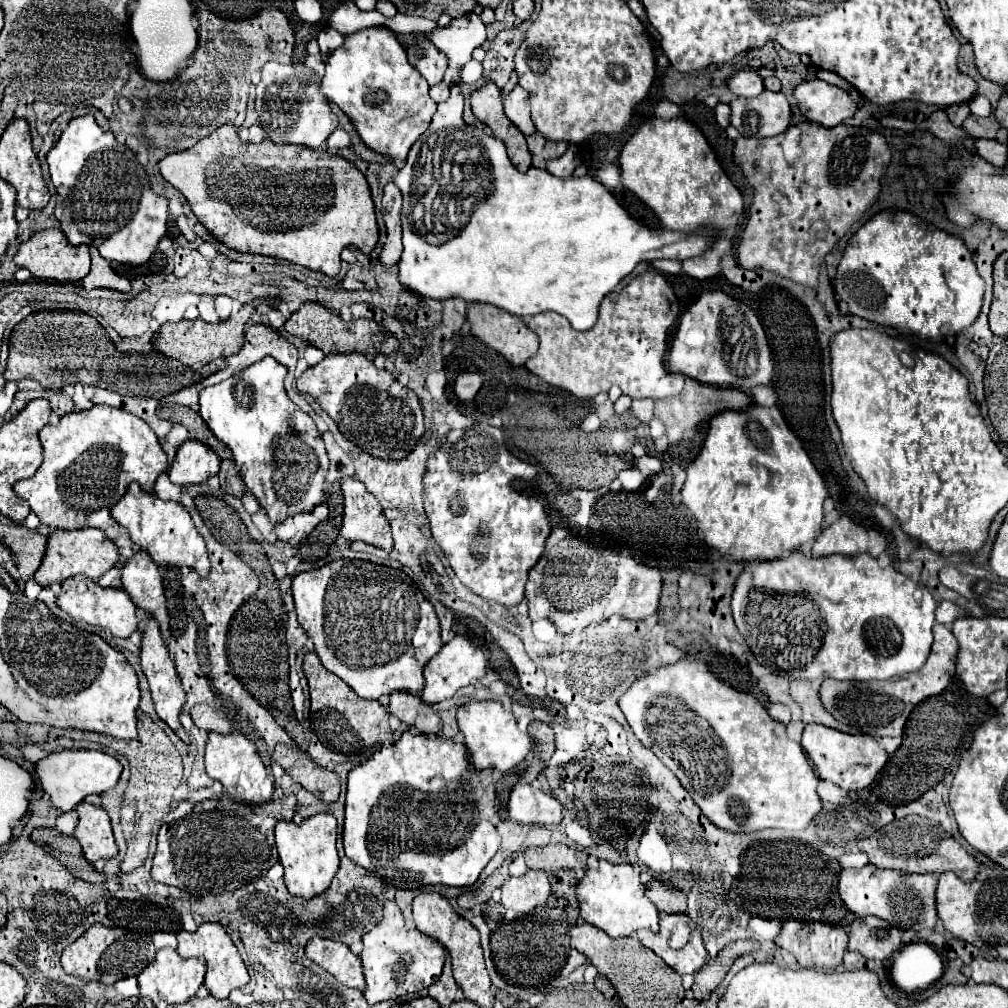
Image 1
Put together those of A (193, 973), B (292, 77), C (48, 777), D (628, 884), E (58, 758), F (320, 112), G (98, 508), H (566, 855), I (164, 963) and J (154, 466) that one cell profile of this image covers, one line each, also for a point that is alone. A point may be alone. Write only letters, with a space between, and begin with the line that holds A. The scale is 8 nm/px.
A I
B F
C E
D
G J
H

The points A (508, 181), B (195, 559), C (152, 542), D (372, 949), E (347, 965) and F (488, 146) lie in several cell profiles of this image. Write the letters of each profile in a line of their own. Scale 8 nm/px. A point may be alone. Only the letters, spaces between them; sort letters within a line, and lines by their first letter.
A F
B C
D
E

